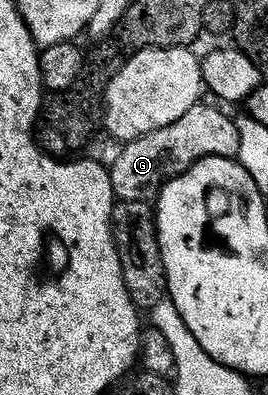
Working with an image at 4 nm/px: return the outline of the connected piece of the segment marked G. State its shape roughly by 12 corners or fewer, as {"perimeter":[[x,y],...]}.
{"perimeter":[[207,102],[125,141],[118,200],[157,197],[205,156],[237,157],[233,119]]}

